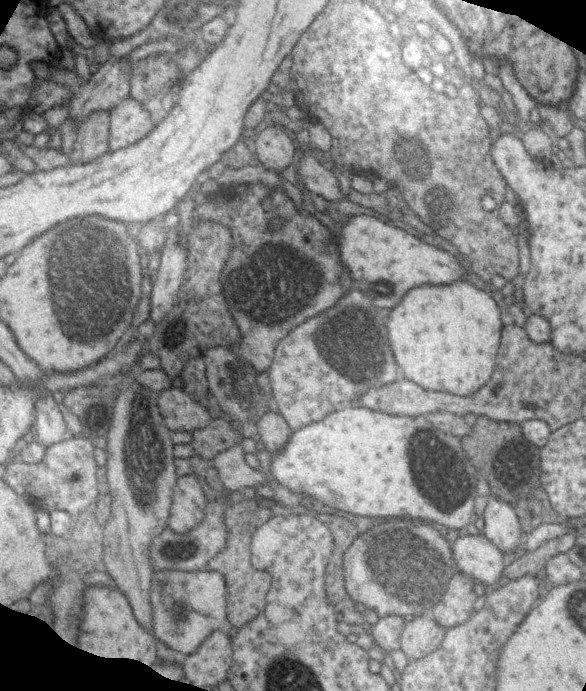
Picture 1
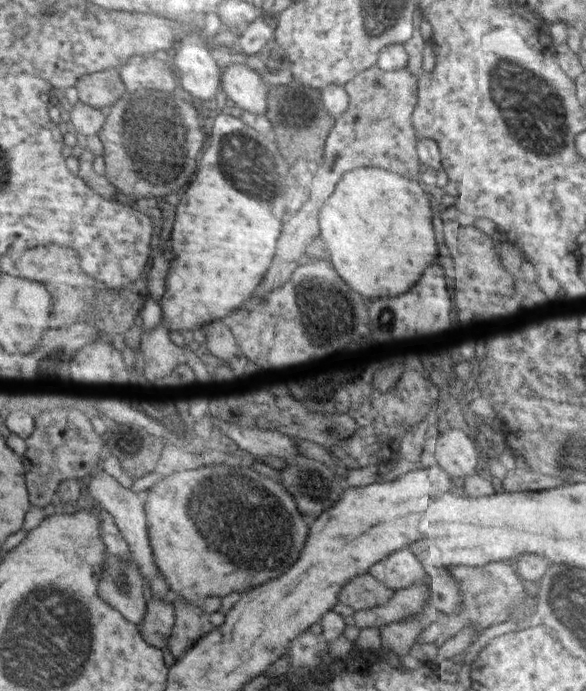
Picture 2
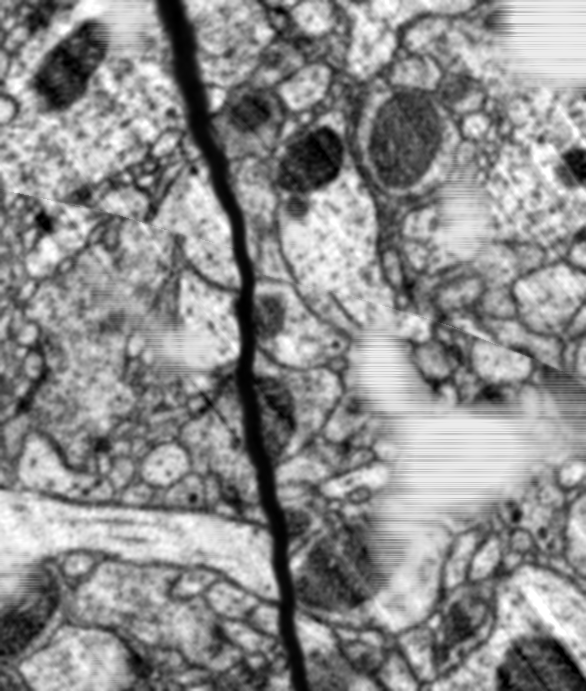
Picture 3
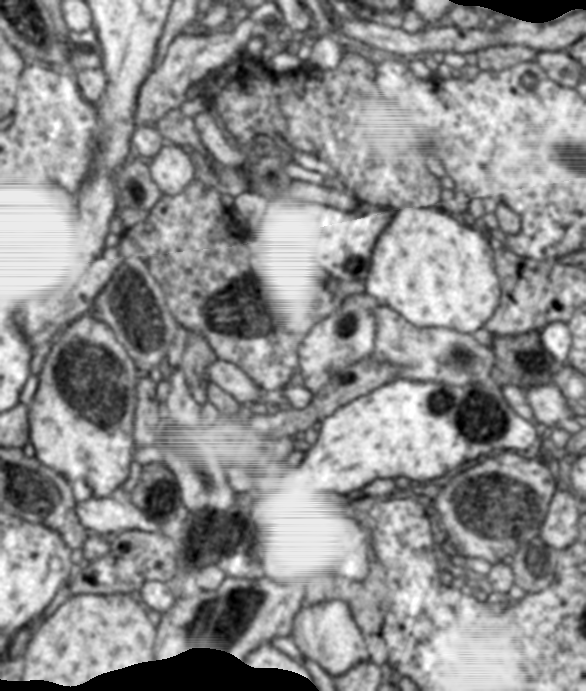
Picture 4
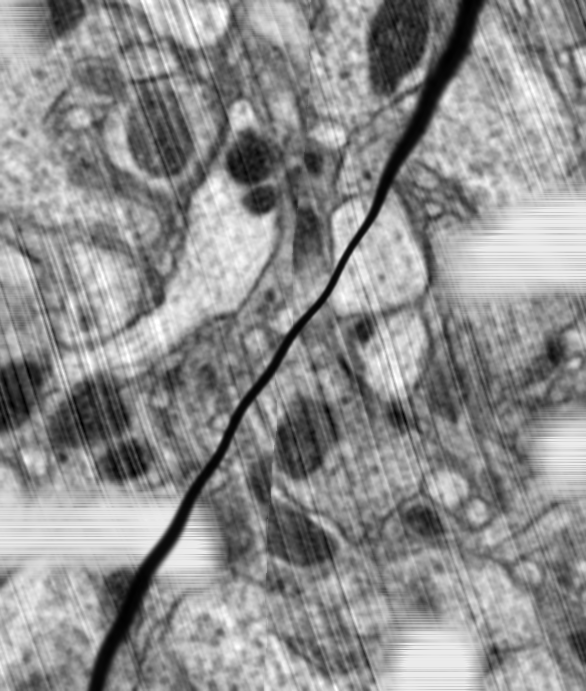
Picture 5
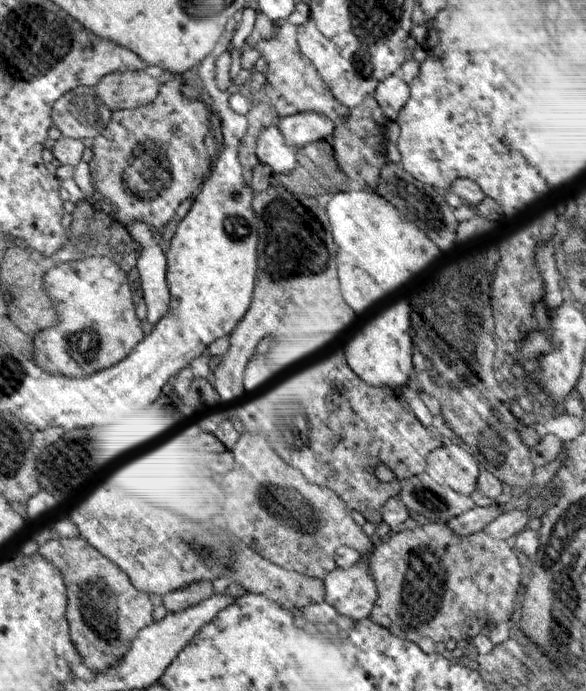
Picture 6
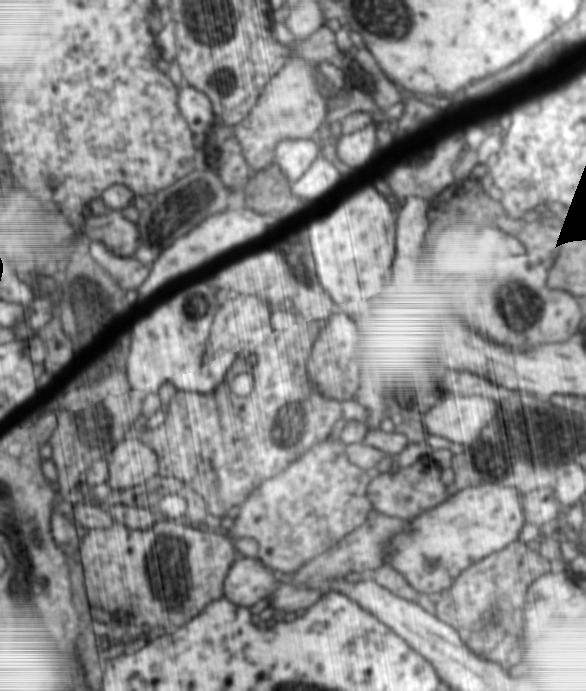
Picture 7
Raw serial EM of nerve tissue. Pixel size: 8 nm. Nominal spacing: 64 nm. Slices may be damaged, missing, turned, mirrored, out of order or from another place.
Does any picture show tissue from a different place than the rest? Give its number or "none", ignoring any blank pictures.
none

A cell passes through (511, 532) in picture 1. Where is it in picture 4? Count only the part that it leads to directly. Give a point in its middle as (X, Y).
(548, 406)

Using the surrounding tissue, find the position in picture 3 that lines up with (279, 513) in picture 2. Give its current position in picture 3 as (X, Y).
(303, 558)

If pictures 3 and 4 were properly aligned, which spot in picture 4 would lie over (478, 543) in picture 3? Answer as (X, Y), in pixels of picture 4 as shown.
(104, 504)

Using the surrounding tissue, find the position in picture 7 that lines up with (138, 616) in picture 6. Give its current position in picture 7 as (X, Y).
(451, 618)

